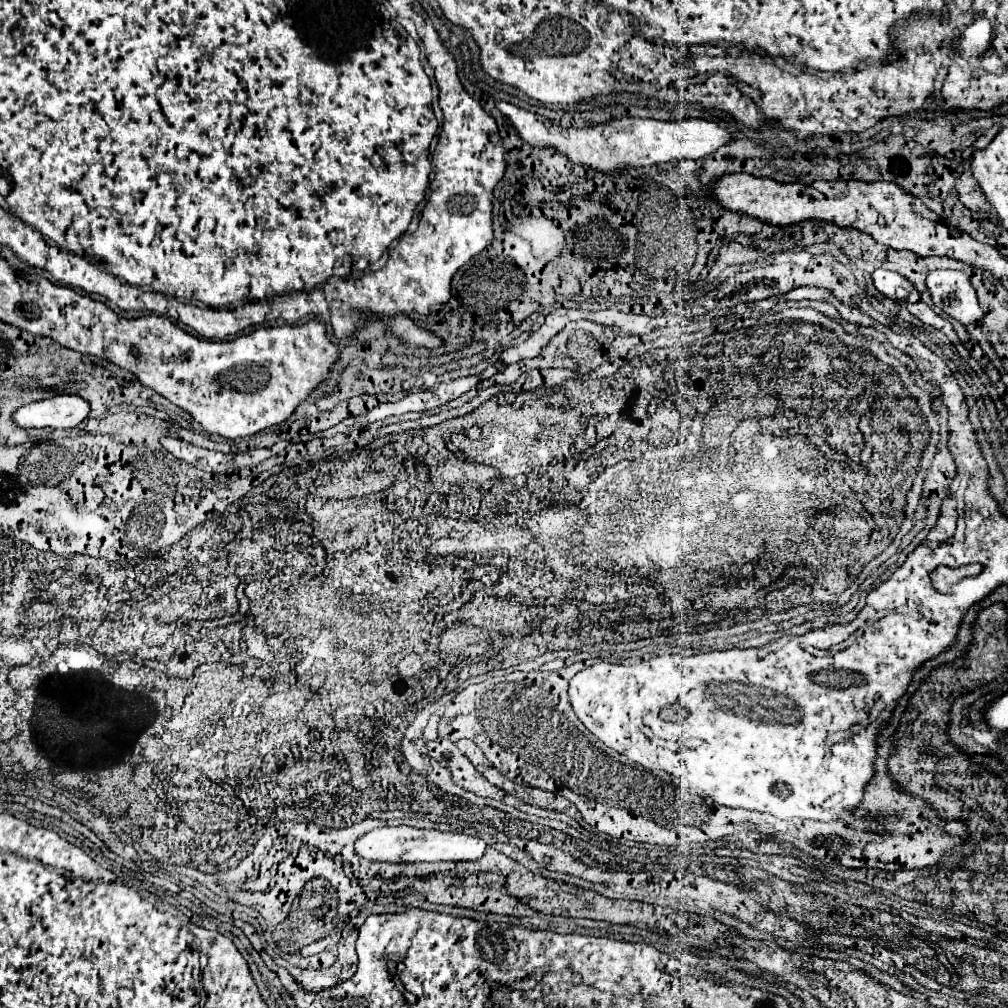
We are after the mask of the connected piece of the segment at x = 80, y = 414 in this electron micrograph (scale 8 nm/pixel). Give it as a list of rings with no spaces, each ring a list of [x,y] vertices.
[[[60,394],[28,406],[20,406],[12,420],[18,428],[76,428],[90,412],[90,406],[80,396]]]

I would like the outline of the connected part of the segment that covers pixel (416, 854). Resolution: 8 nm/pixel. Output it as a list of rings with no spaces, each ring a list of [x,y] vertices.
[[[382,826],[362,834],[354,842],[356,856],[370,860],[370,862],[440,862],[440,860],[478,860],[486,852],[486,842],[482,838],[474,838],[468,834],[452,834],[452,832],[438,832],[438,830],[420,830],[410,826]]]

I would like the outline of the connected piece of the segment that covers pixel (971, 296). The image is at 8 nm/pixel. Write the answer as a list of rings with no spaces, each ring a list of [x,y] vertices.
[[[936,270],[926,278],[926,288],[932,296],[932,302],[948,316],[964,326],[980,326],[982,310],[978,306],[976,290],[972,290],[972,284],[964,272]]]

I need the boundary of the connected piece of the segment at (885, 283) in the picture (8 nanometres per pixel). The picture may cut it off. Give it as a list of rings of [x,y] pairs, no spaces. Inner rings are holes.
[[[882,268],[874,270],[872,272],[872,282],[874,282],[874,288],[890,300],[900,300],[900,302],[918,302],[920,300],[920,294],[912,286],[912,282],[902,278],[896,272],[882,270]]]

